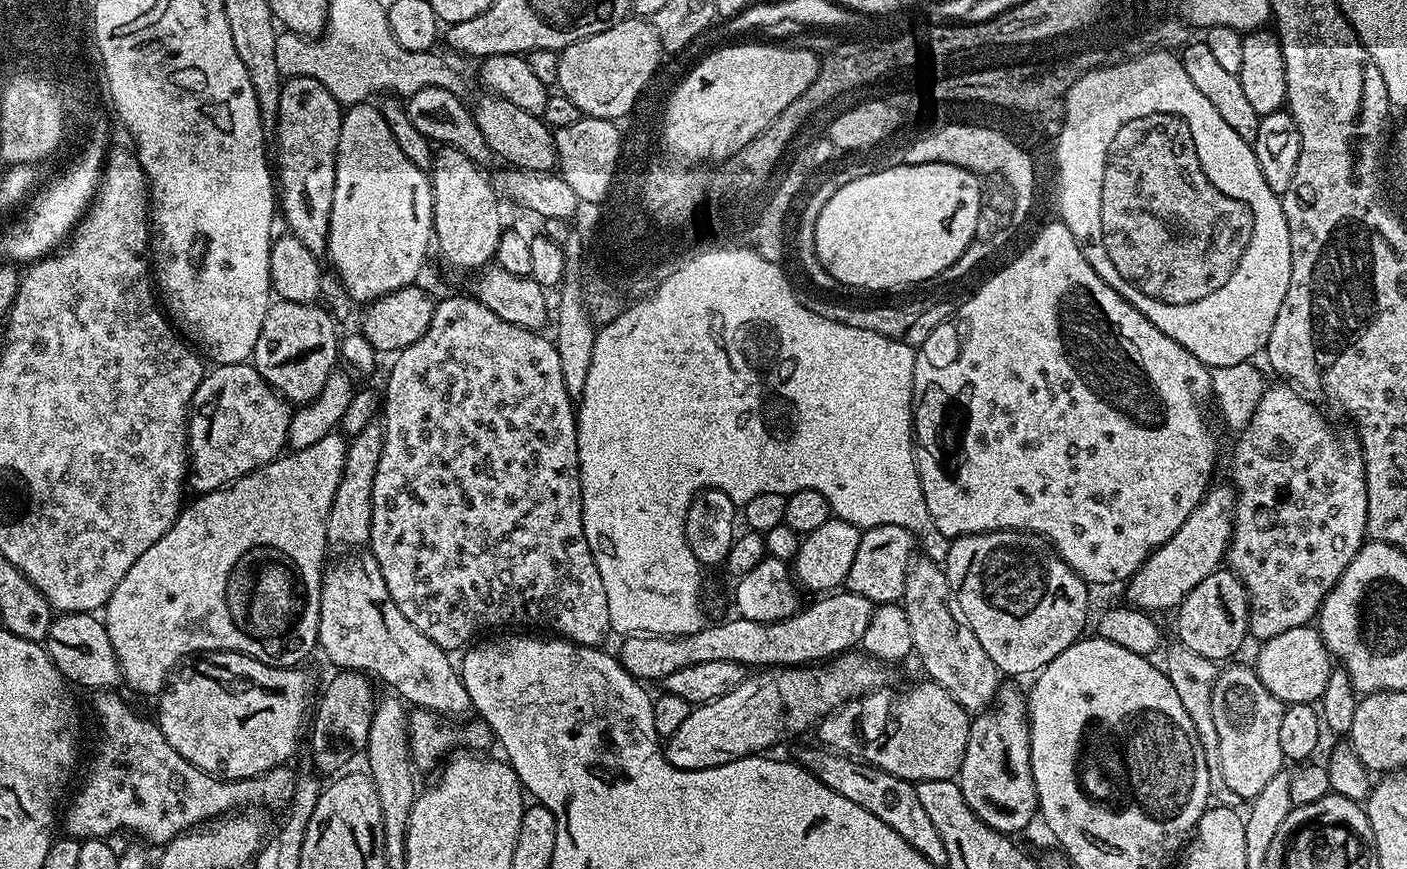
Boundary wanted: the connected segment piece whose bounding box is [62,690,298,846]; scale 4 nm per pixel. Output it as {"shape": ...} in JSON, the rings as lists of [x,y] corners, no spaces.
{"shape":[[[100,690],[95,693],[96,696],[92,700],[92,712],[94,715],[96,715],[96,745],[93,746],[92,748],[92,761],[89,762],[88,764],[88,773],[85,774],[84,776],[84,781],[81,782],[80,784],[80,789],[77,790],[76,793],[73,794],[72,796],[72,801],[69,802],[68,804],[68,809],[65,810],[63,809],[62,812],[62,828],[64,824],[64,832],[67,833],[69,837],[73,838],[108,838],[111,837],[110,834],[111,832],[116,832],[119,830],[119,828],[125,828],[126,831],[128,832],[137,832],[139,839],[144,842],[149,842],[148,840],[153,840],[154,843],[157,844],[157,846],[163,846],[168,843],[169,840],[173,840],[175,836],[179,836],[180,833],[182,832],[187,832],[188,829],[190,828],[195,828],[197,826],[200,826],[204,824],[207,821],[210,820],[215,820],[217,818],[223,817],[225,814],[231,813],[233,810],[244,810],[247,808],[244,808],[247,806],[247,804],[265,804],[266,807],[268,808],[284,808],[287,806],[288,803],[291,802],[292,800],[292,791],[295,790],[295,788],[298,788],[297,781],[294,779],[294,772],[292,776],[291,772],[291,767],[288,766],[277,766],[275,768],[270,769],[268,772],[265,772],[264,775],[262,776],[251,776],[248,780],[221,780],[217,777],[214,776],[209,776],[207,772],[203,772],[202,770],[198,770],[198,766],[194,766],[190,762],[186,762],[186,758],[182,758],[182,754],[178,754],[178,750],[174,750],[174,746],[170,746],[170,742],[166,742],[166,738],[162,734],[162,730],[160,729],[159,723],[155,719],[152,720],[147,720],[146,717],[144,716],[139,716],[138,713],[135,712],[134,709],[131,708],[130,705],[127,704],[126,701],[123,700],[122,697],[119,696],[119,691],[116,690]]]}

